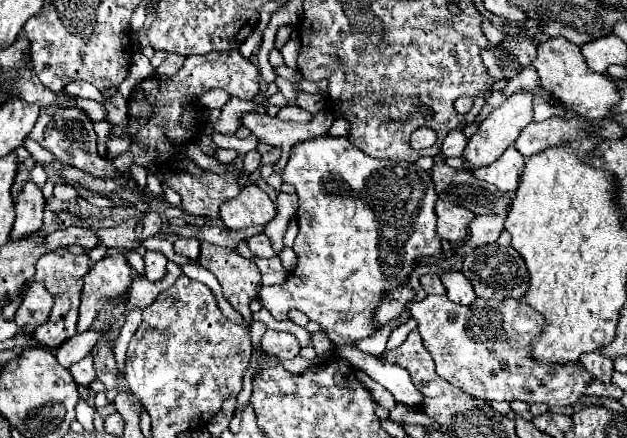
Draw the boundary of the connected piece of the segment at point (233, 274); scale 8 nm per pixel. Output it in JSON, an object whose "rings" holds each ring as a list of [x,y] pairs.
{"rings":[[[202,242],[198,264],[218,278],[224,298],[244,316],[244,320],[252,322],[248,304],[258,296],[258,288],[262,286],[256,262],[252,258],[240,256],[236,250]]]}

